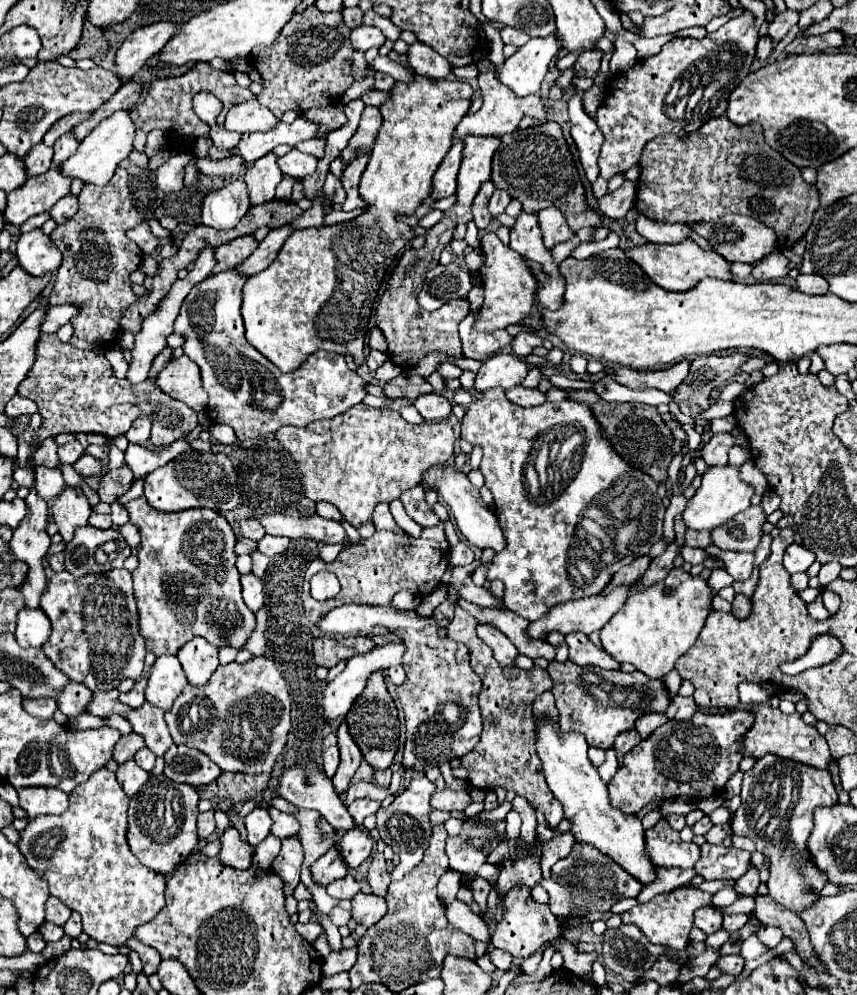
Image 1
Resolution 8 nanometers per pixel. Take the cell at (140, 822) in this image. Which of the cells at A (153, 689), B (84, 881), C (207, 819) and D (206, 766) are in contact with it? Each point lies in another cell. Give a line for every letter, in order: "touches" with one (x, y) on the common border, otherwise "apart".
A: apart
B: touches (131, 850)
C: touches (196, 825)
D: touches (178, 781)

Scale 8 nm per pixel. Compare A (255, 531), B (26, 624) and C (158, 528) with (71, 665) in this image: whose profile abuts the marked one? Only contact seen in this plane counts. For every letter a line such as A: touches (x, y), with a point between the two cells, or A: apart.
A: apart
B: touches (49, 623)
C: touches (137, 613)

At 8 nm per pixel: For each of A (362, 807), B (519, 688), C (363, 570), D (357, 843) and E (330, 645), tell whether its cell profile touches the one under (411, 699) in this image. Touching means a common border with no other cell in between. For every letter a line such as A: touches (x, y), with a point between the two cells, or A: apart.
A: apart
B: touches (478, 693)
C: touches (353, 603)
D: apart
E: touches (346, 636)

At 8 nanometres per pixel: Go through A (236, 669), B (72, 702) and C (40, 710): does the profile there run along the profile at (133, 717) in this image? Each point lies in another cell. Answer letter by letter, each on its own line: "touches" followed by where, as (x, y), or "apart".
A: touches (167, 728)
B: apart
C: apart

